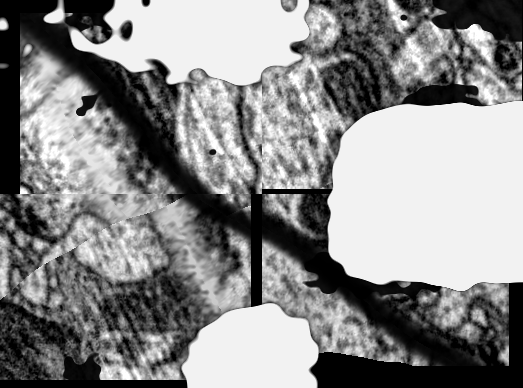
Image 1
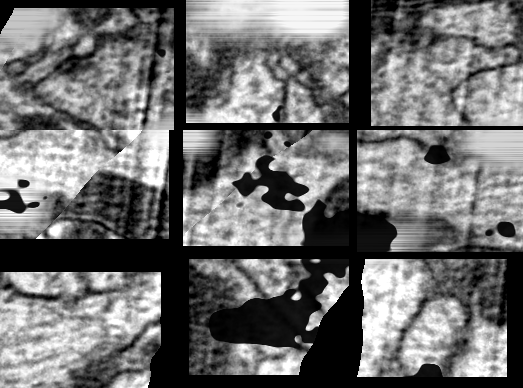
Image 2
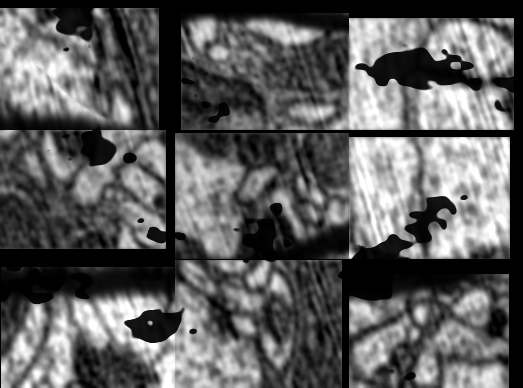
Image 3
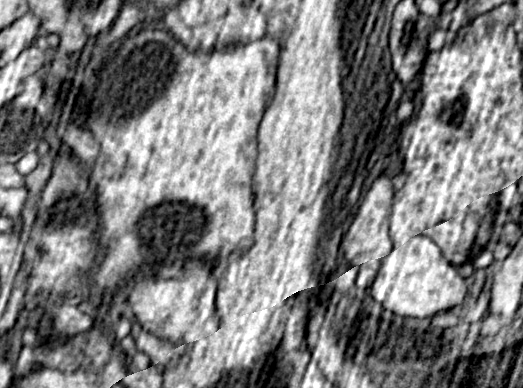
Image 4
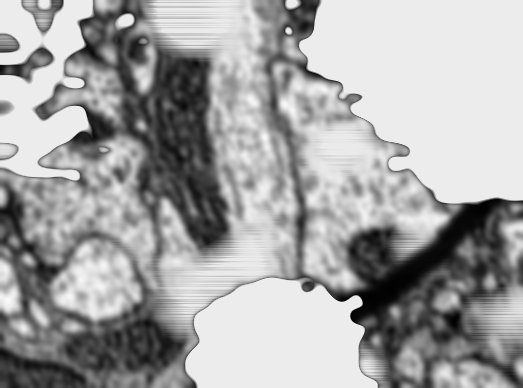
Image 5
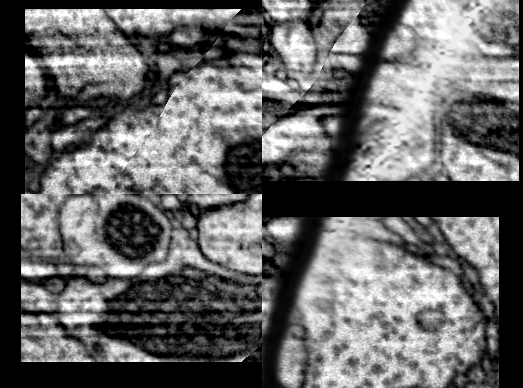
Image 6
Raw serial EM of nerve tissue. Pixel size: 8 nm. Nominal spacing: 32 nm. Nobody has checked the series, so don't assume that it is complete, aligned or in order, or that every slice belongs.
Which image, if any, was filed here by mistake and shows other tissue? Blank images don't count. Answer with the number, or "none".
6

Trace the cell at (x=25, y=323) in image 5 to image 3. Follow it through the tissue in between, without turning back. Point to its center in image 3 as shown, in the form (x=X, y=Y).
(x=219, y=54)

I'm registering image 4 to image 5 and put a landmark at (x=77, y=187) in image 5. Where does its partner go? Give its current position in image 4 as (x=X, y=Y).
(x=466, y=174)

